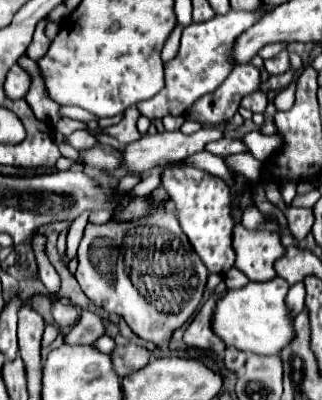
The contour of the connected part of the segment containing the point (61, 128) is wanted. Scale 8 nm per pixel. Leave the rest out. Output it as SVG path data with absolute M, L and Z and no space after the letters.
M62 117L57 124L56 131L59 131L63 135L70 135L75 130L86 129L87 123L73 120L67 117Z

